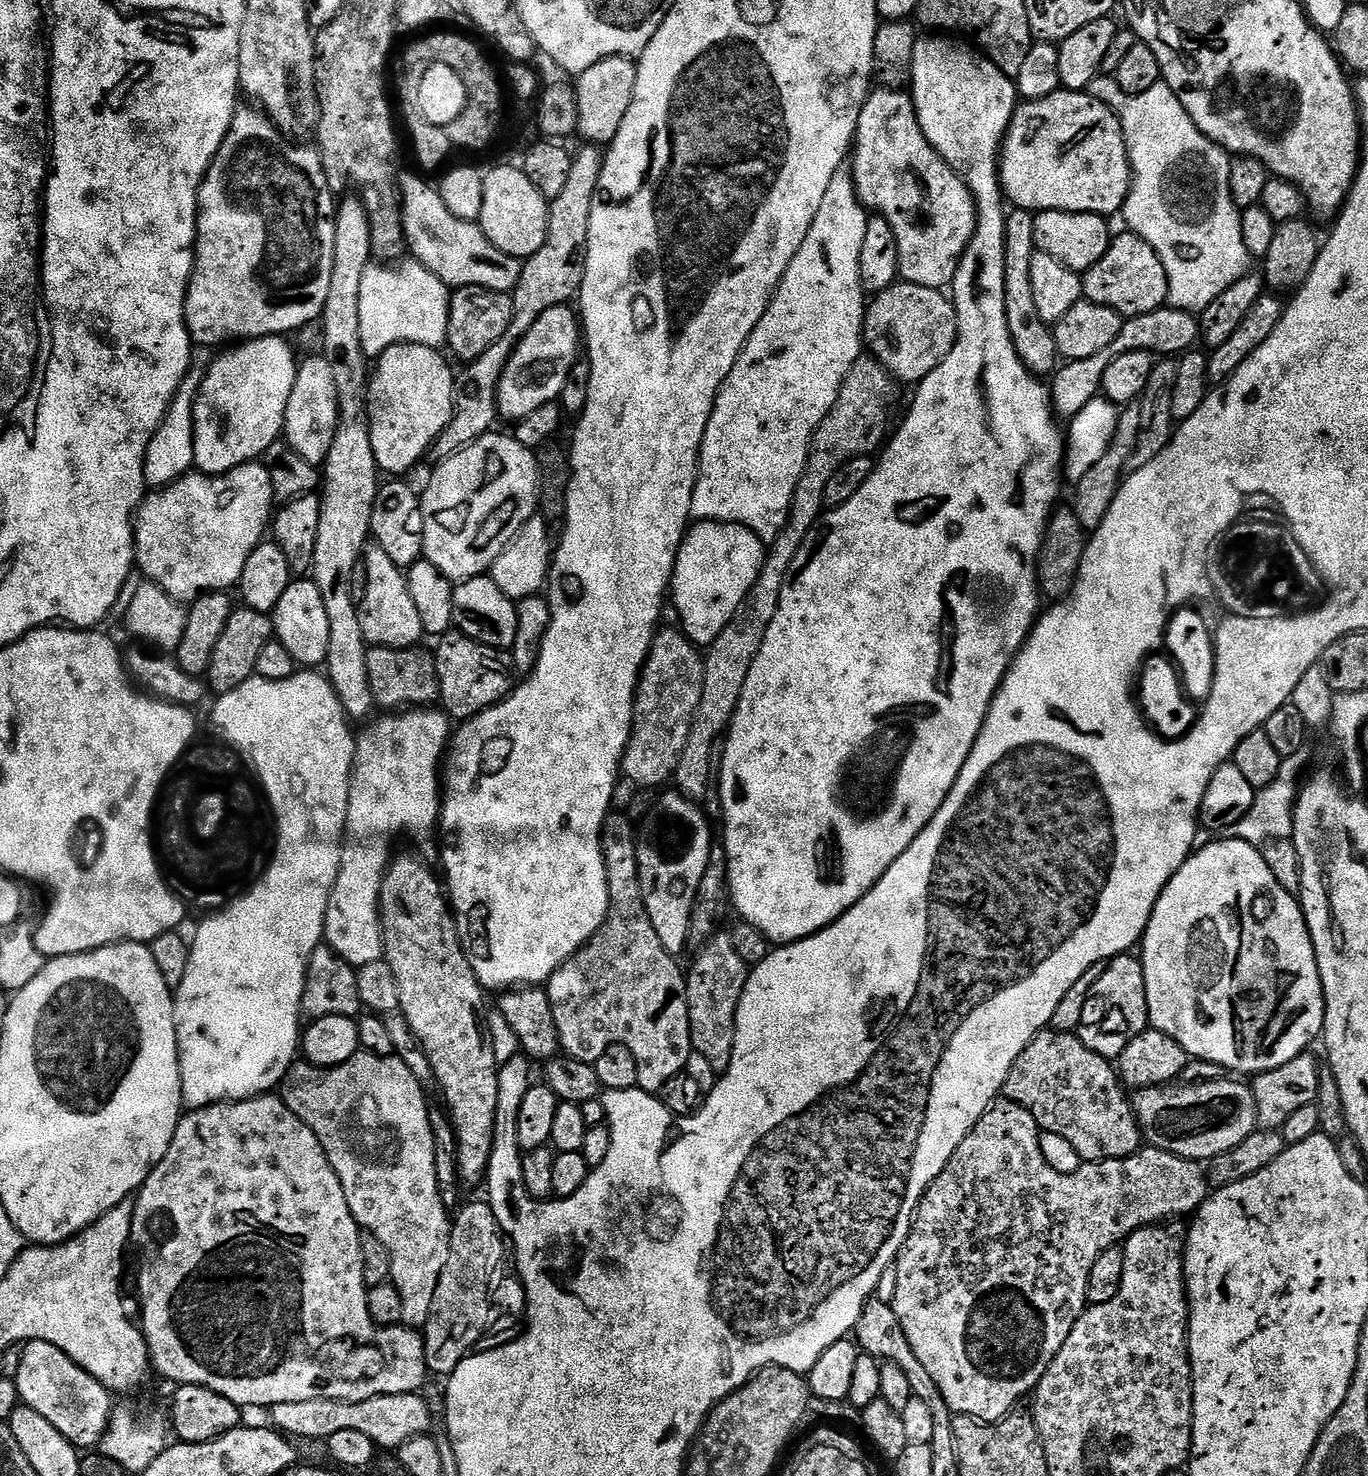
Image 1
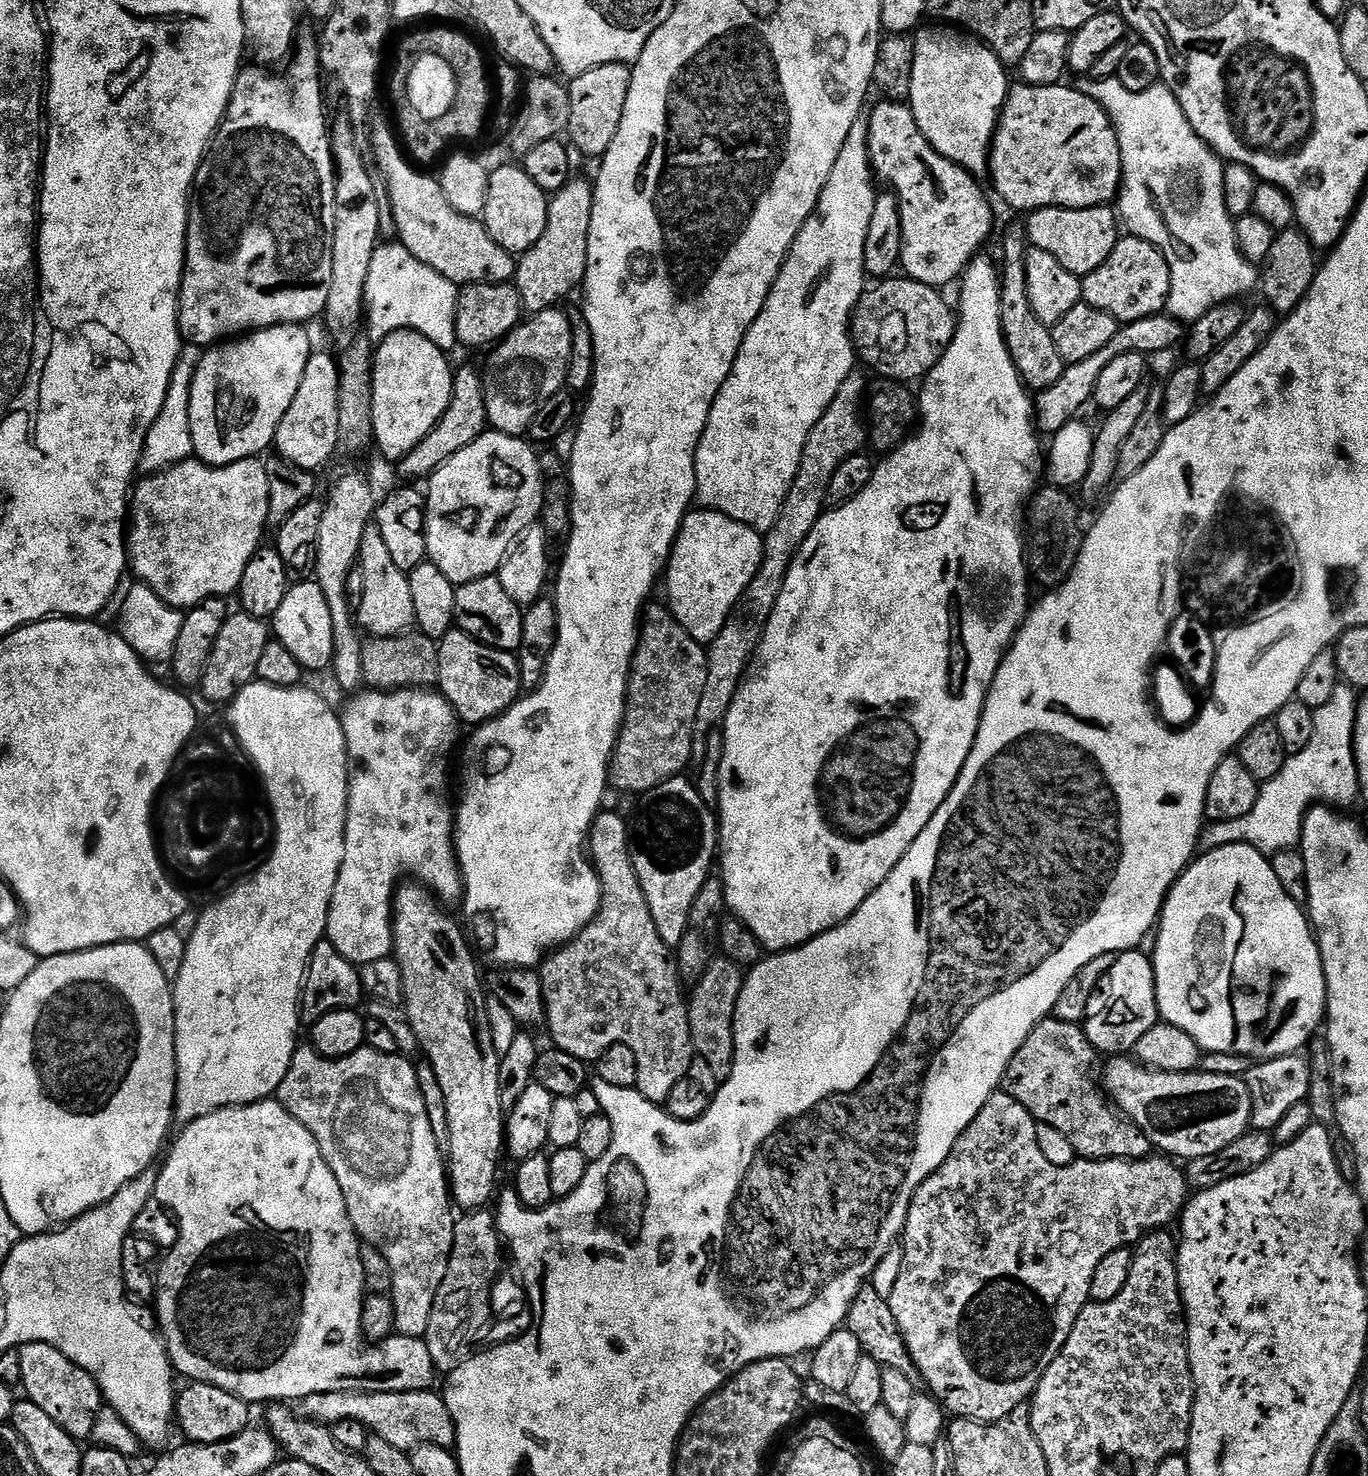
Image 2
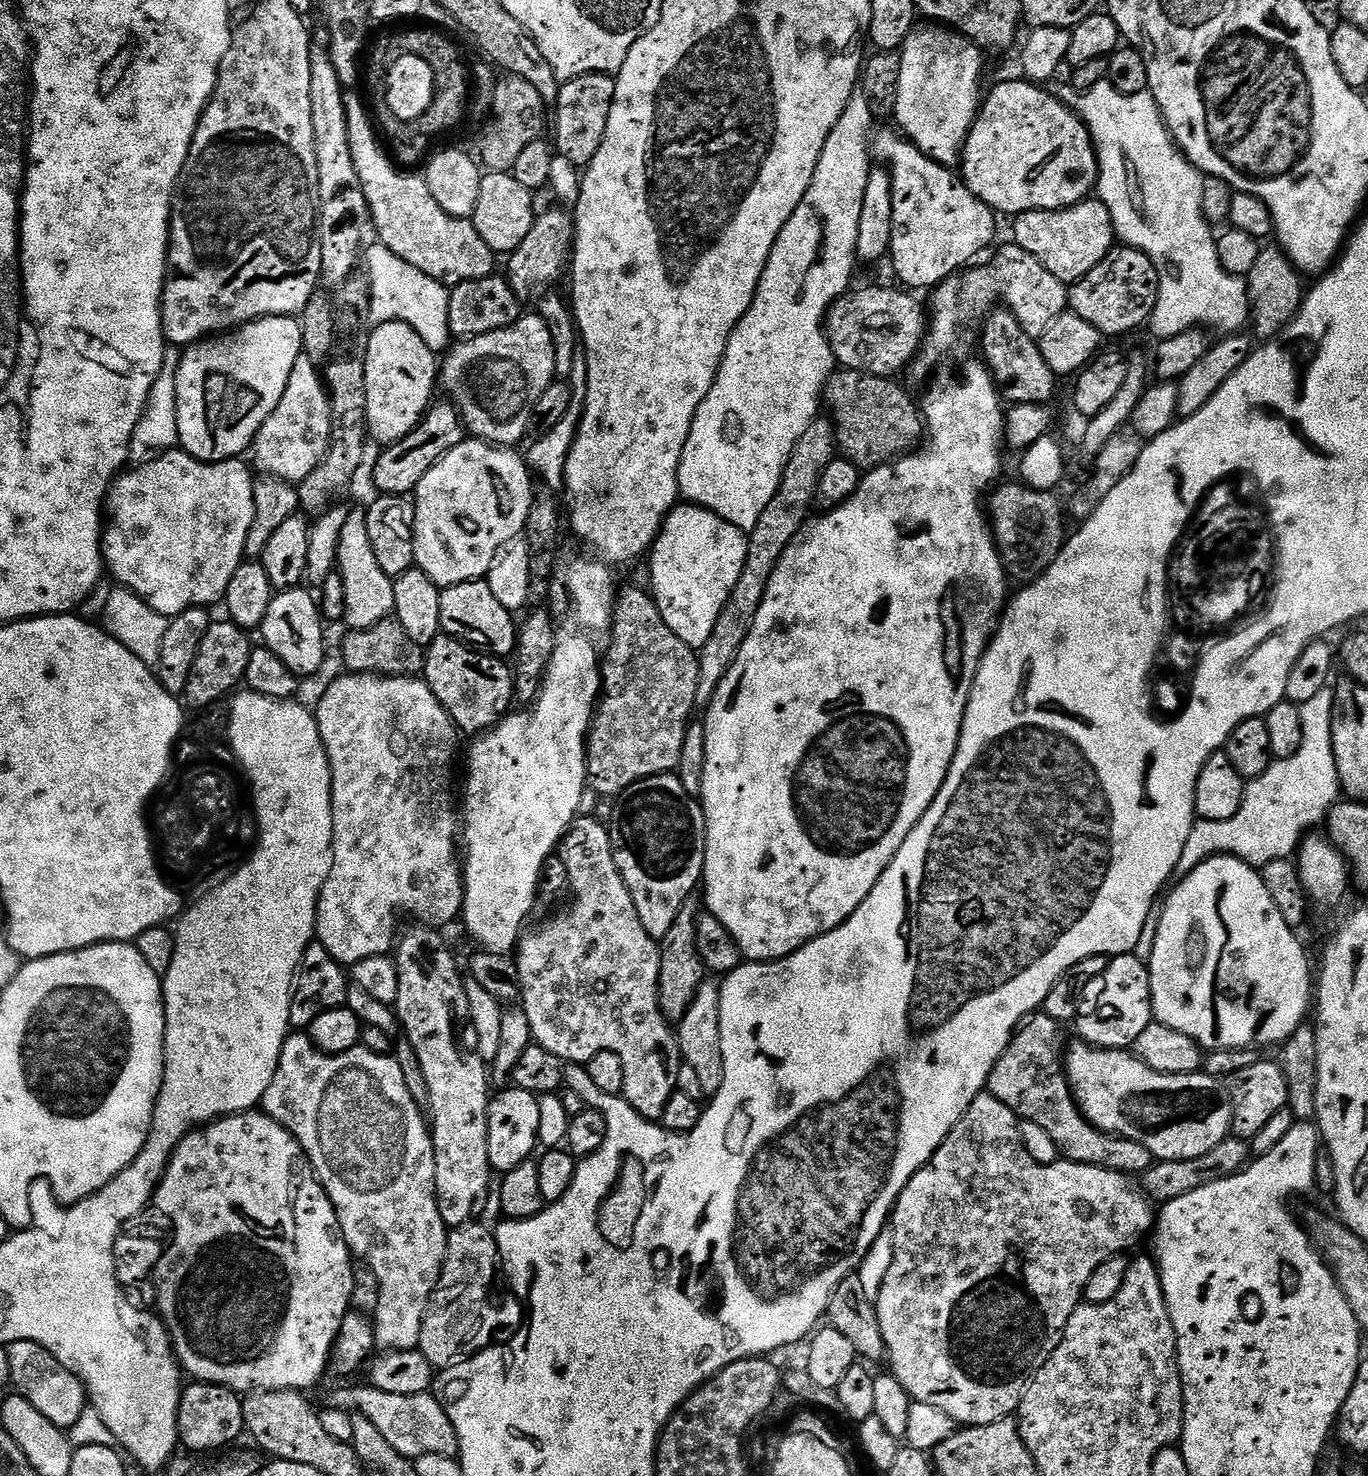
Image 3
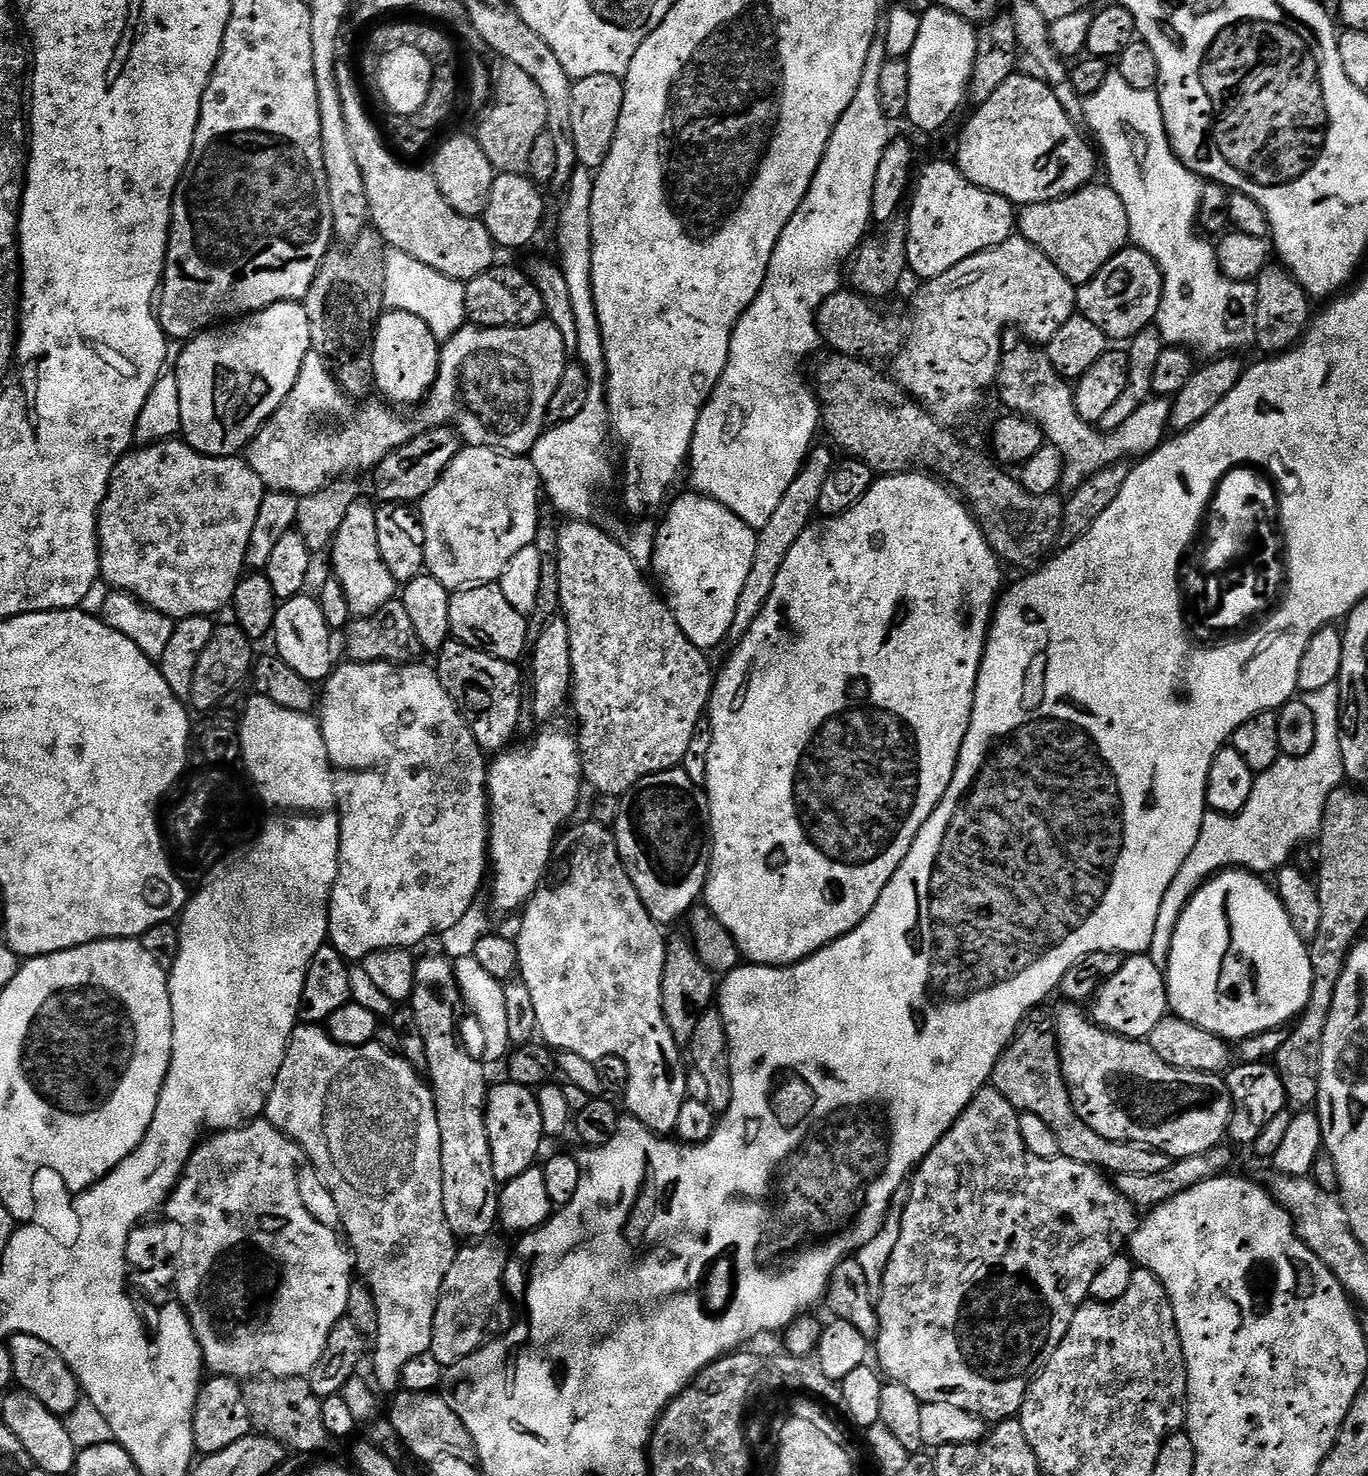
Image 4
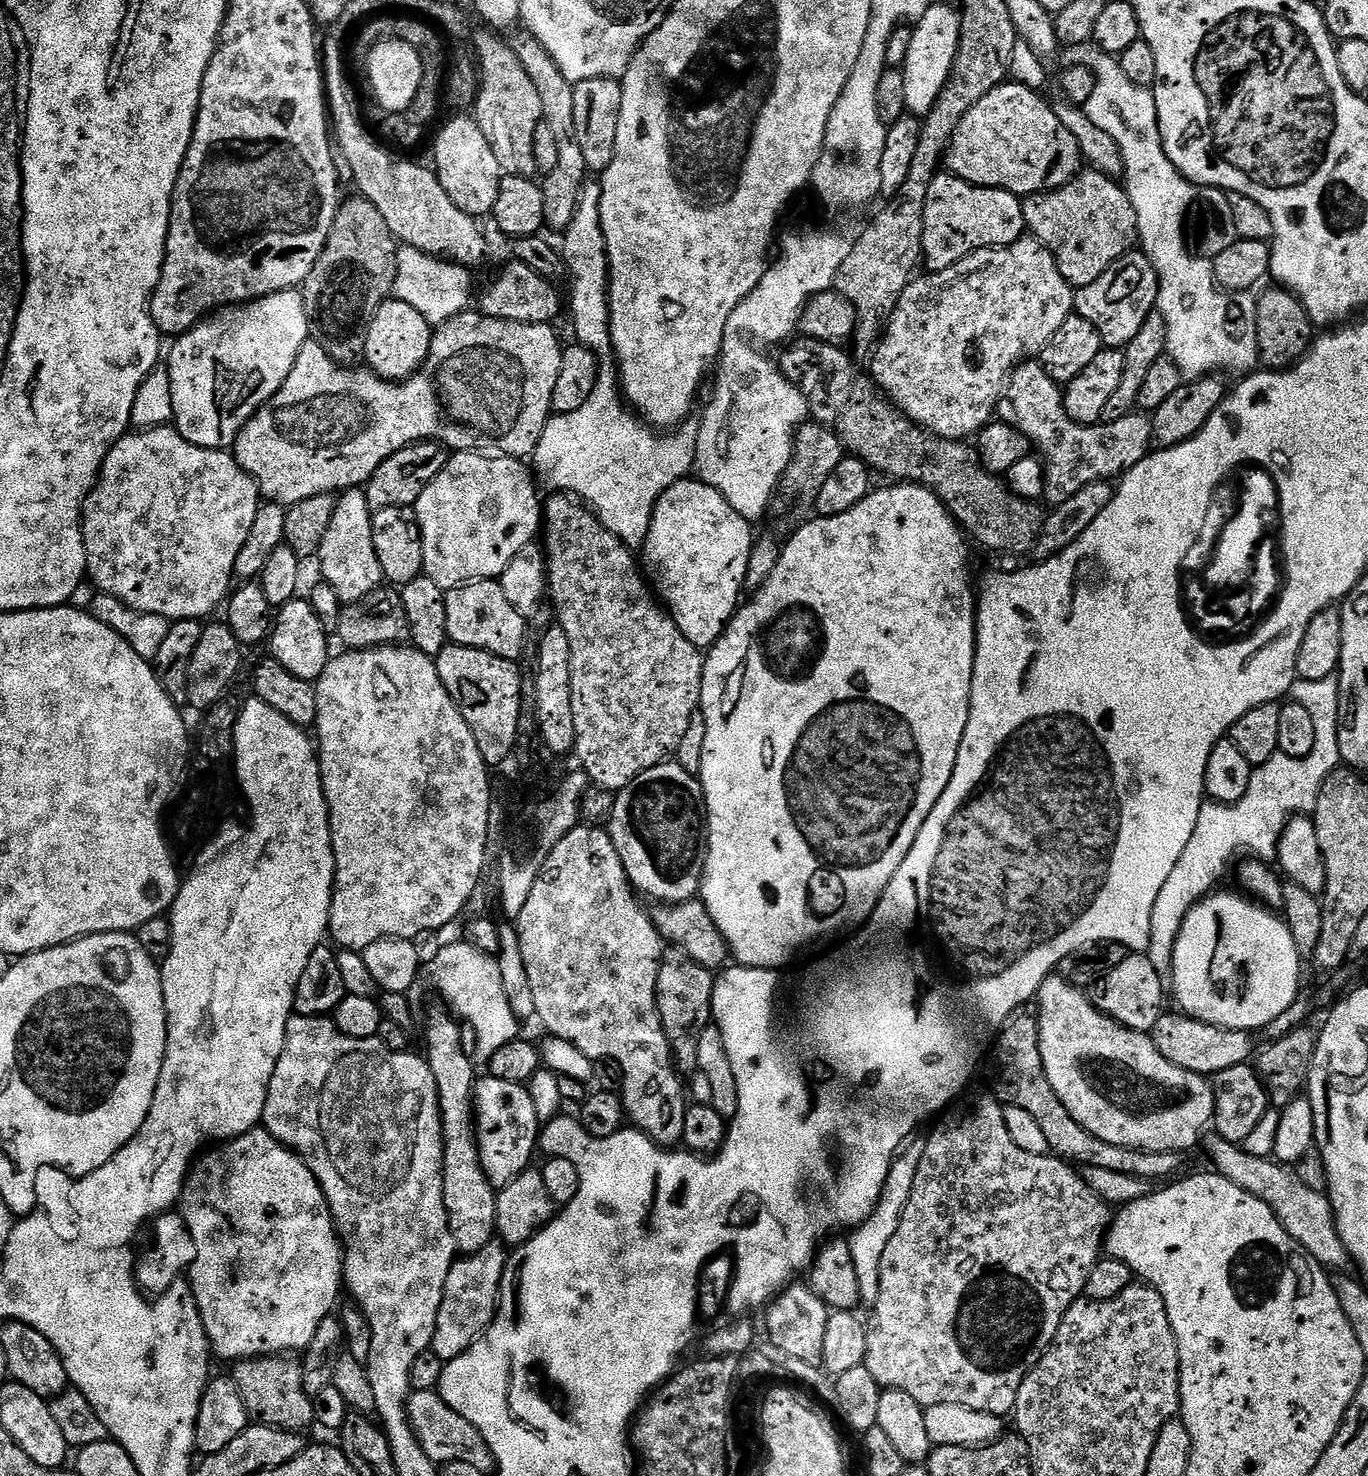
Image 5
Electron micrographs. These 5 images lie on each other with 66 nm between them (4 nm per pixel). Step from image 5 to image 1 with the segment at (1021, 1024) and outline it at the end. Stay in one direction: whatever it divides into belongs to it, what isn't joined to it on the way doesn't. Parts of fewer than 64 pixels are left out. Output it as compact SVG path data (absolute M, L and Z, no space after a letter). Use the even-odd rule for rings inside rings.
M1055 1030L1039 1032L1026 1046L1026 1050L1018 1054L1004 1083L1003 1095L1011 1103L1026 1109L1041 1132L1066 1138L1066 1142L1070 1142L1070 1146L1078 1150L1081 1161L1121 1160L1133 1156L1142 1147L1140 1123L1136 1121L1131 1099L1126 1095L1113 1061L1094 1054L1094 1050L1090 1050L1080 1041L1079 1035Z

